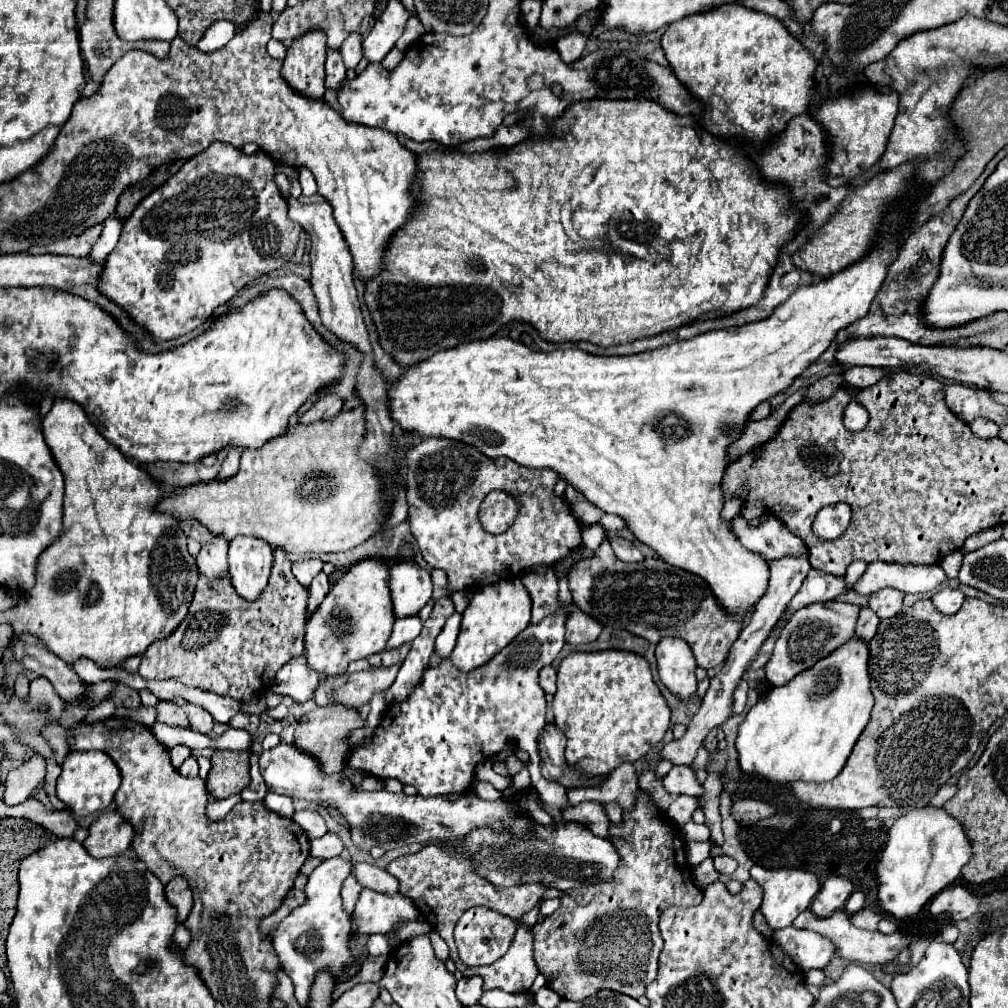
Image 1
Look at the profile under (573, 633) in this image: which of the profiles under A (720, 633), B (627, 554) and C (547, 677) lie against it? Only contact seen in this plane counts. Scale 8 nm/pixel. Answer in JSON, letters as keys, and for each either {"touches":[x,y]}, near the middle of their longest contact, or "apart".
{"A":{"touches":[589,615]},"B":"apart","C":"apart"}

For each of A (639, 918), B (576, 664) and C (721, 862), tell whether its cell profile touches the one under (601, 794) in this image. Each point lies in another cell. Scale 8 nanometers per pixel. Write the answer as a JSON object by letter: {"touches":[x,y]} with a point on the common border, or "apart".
{"A":{"touches":[636,803]},"B":{"touches":[618,766]},"C":"apart"}

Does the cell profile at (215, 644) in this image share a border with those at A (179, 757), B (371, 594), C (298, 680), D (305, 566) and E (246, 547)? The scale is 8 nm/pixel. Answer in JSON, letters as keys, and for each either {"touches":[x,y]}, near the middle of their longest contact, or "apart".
{"A":"apart","B":{"touches":[303,635]},"C":{"touches":[281,667]},"D":{"touches":[296,578]},"E":{"touches":[261,591]}}

